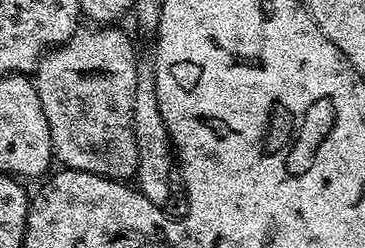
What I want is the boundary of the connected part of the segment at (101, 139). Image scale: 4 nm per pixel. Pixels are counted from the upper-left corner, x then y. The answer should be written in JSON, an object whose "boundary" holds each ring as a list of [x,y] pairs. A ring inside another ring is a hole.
{"boundary":[[[77,27],[66,43],[48,49],[36,65],[34,83],[50,126],[52,155],[65,168],[128,182],[138,170],[134,138],[138,55],[122,27],[84,27]]]}

